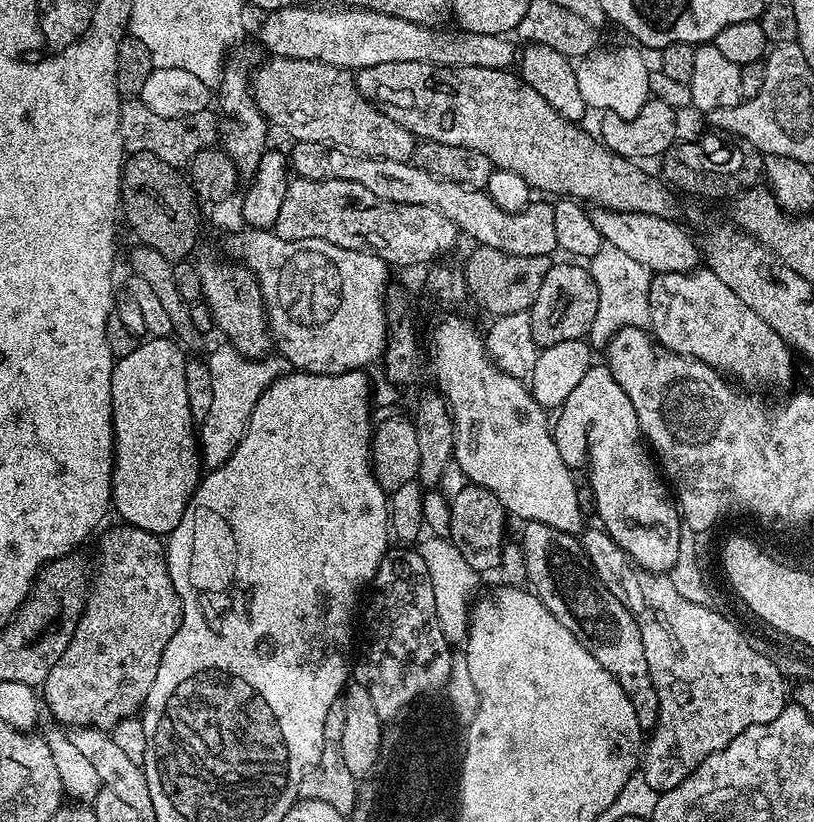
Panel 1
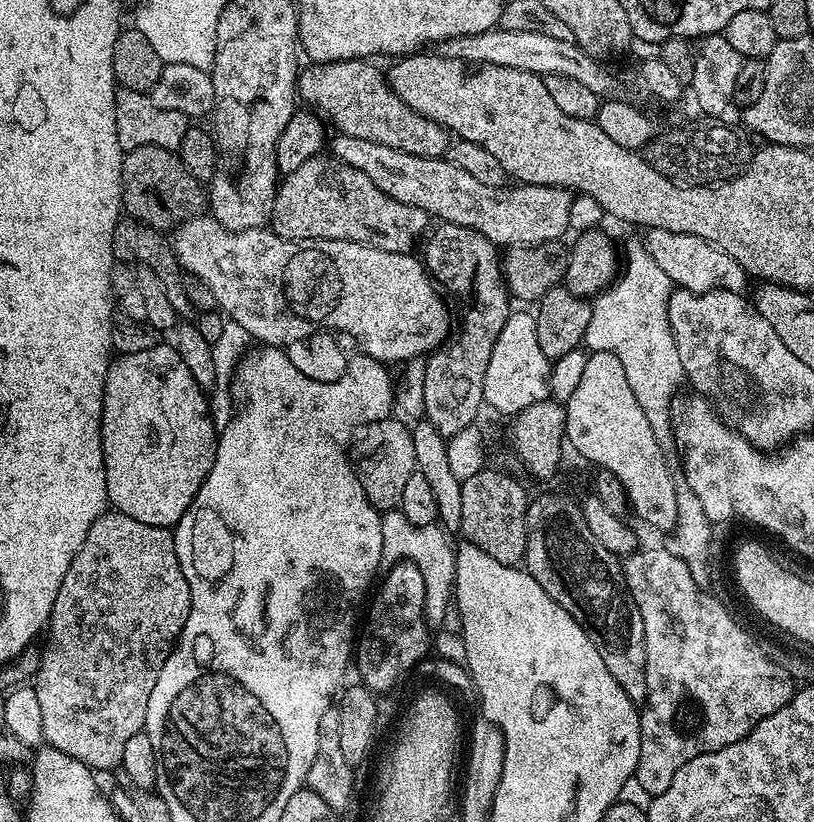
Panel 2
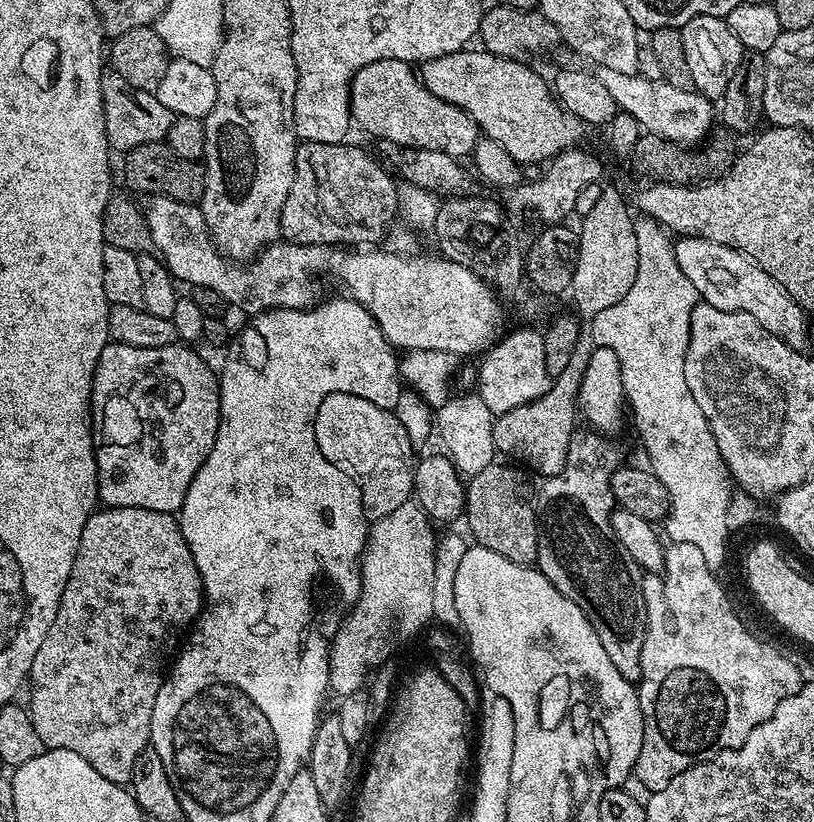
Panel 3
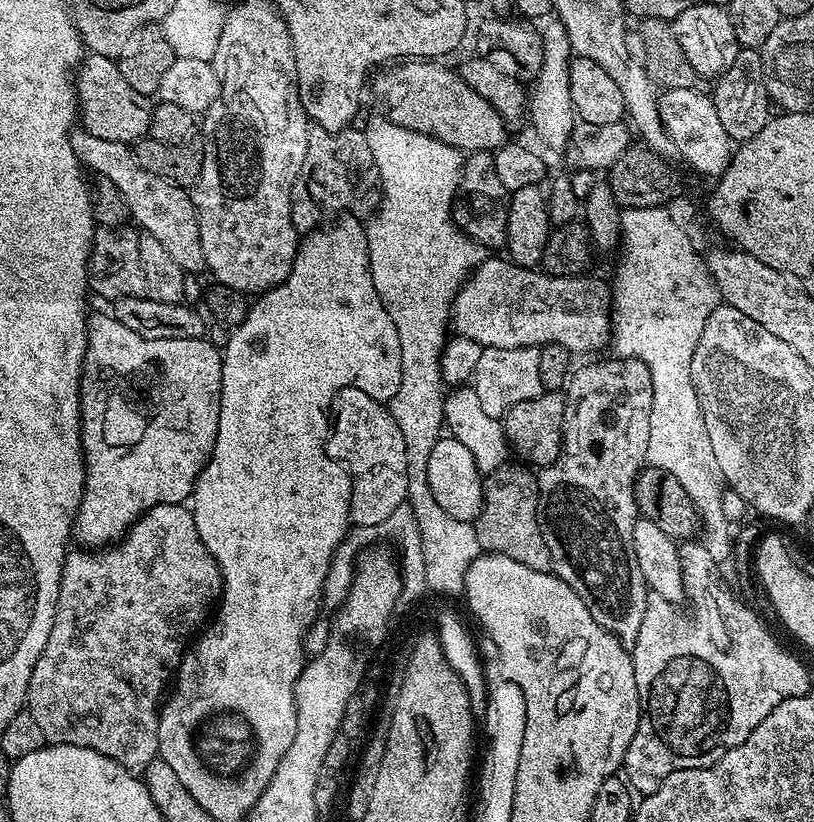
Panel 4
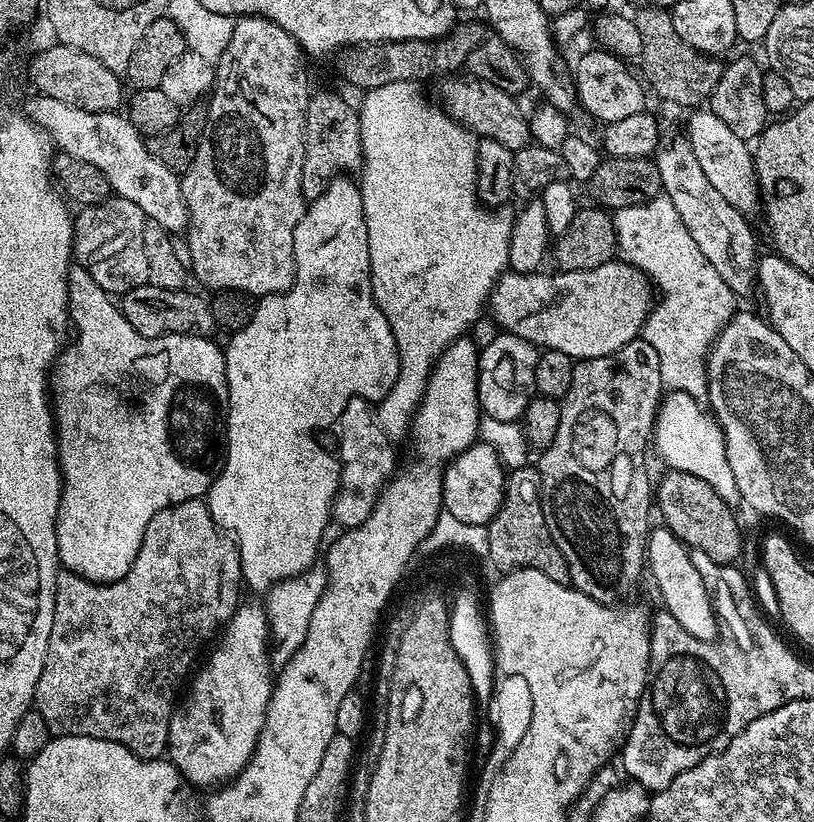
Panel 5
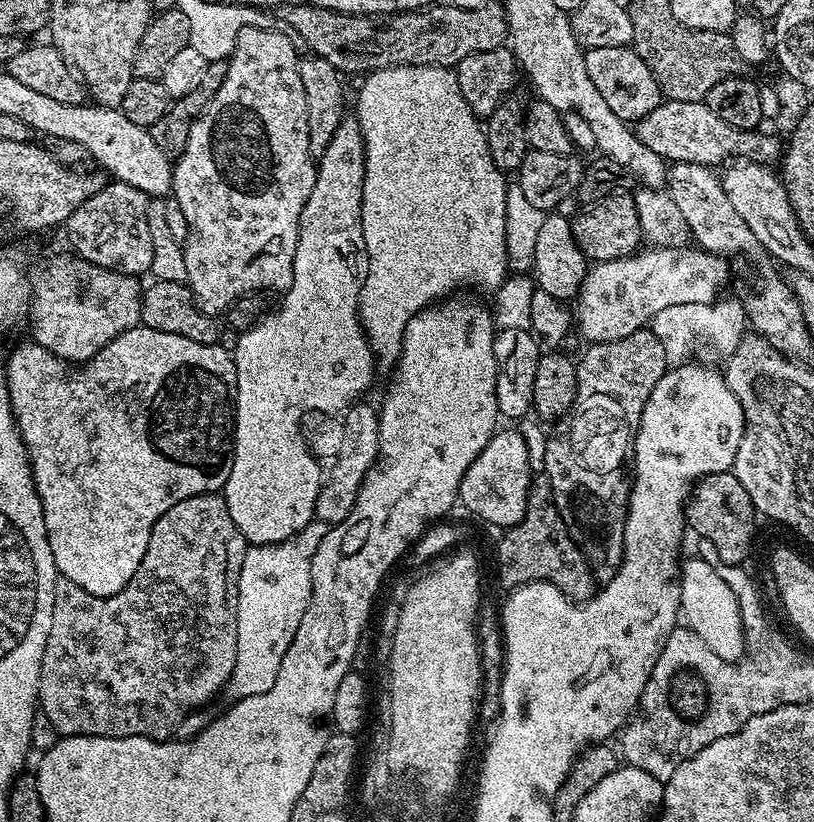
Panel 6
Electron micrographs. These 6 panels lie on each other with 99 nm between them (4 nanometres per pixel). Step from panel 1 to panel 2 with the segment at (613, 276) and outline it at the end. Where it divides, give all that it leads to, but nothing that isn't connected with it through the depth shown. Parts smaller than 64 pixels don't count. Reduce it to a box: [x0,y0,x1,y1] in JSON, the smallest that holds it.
[583,239,685,442]

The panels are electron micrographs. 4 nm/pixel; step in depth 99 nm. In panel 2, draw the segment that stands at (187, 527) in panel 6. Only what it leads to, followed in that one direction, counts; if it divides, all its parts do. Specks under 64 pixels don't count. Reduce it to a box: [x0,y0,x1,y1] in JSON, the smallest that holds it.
[34,510,190,773]

